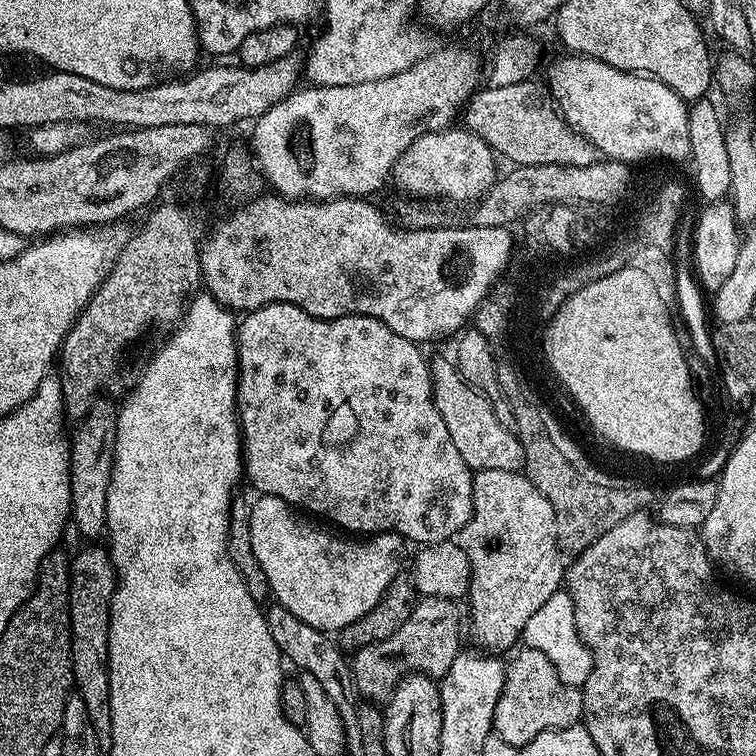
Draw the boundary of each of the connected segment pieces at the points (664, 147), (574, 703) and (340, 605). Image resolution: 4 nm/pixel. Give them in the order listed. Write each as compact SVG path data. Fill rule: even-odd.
M564 54L561 60L549 66L546 88L564 121L579 130L601 157L621 160L622 163L647 161L649 158L653 161L676 162L672 160L687 161L690 157L688 104L677 92L670 90L670 86L655 80L653 76L618 70L592 56Z
M524 646L516 654L506 664L504 685L494 710L492 727L495 736L502 738L502 742L510 742L510 746L519 750L546 730L580 724L584 714L584 694L580 688L570 686L558 678L554 662L550 662L542 650Z
M263 494L255 498L251 501L251 545L266 574L271 599L290 610L294 618L302 618L306 626L314 626L319 632L340 633L350 622L358 622L362 614L374 610L390 582L401 575L400 555L406 541L397 532L349 538L303 520L308 518L282 498Z

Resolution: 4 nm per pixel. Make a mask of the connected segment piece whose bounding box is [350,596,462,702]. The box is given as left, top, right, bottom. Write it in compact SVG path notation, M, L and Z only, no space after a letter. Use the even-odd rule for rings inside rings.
M437 596L417 599L410 618L406 618L406 622L402 622L402 626L398 626L398 630L394 630L390 638L365 648L355 649L350 663L357 693L365 701L384 702L405 676L444 676L446 670L450 670L450 662L454 662L456 655L462 651L460 612L462 616L461 605L454 600Z

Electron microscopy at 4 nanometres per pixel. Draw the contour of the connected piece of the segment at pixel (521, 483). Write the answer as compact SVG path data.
M482 470L476 472L472 478L472 517L470 522L466 522L466 526L461 530L458 537L458 543L462 550L466 550L466 558L470 562L470 570L472 571L472 581L468 587L466 597L466 612L472 615L472 636L477 640L479 647L488 654L504 654L507 648L515 649L521 643L524 635L524 627L526 622L530 622L530 618L538 609L547 602L553 594L561 591L562 585L566 580L566 564L560 561L562 557L562 549L558 538L556 537L556 519L554 518L554 506L550 506L550 502L543 496L538 489L535 488L523 471L511 472L510 470Z

